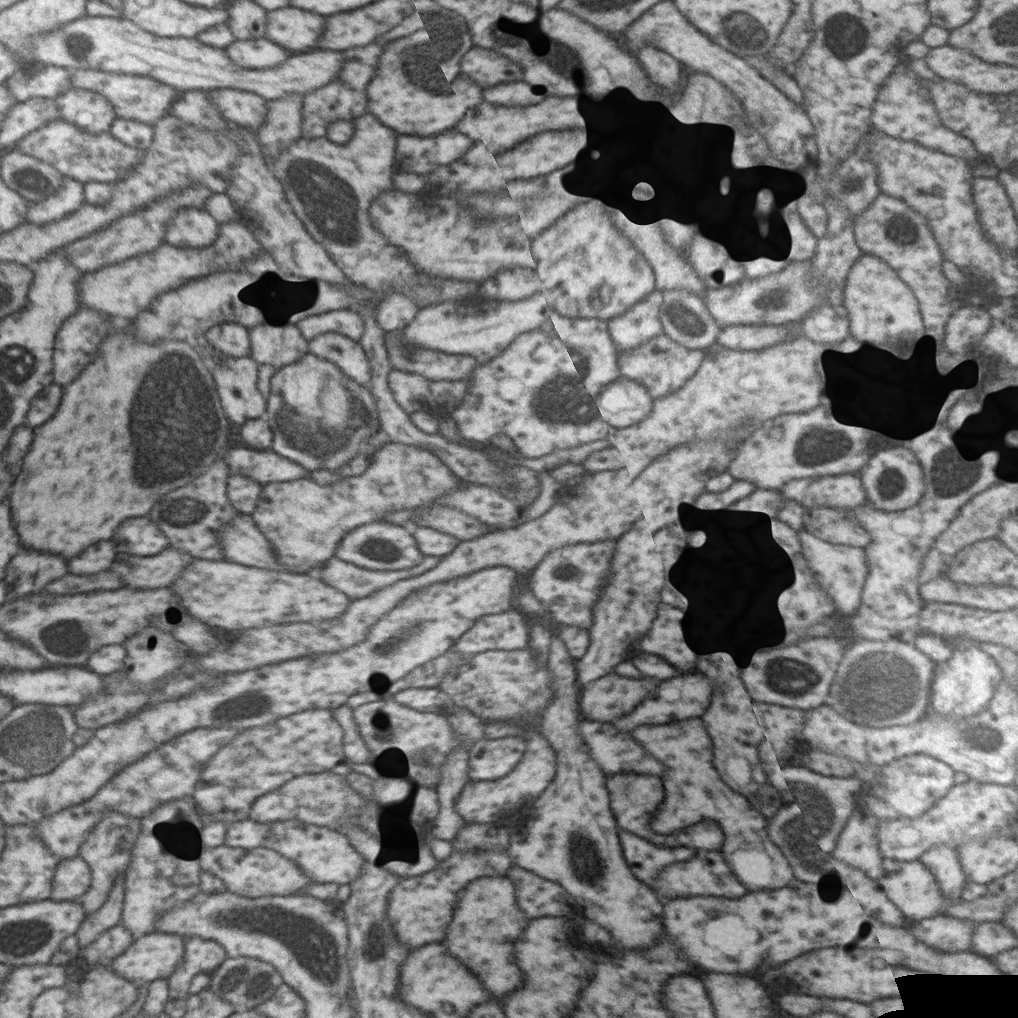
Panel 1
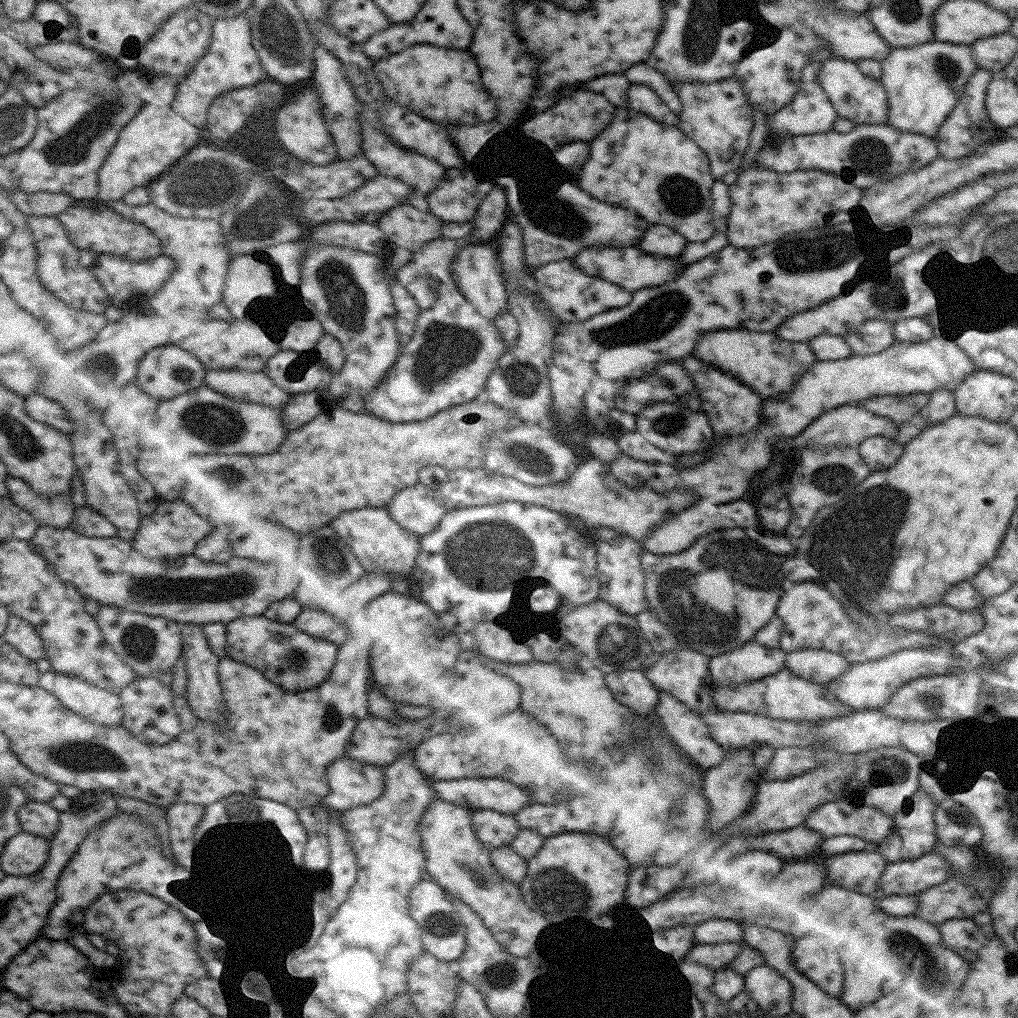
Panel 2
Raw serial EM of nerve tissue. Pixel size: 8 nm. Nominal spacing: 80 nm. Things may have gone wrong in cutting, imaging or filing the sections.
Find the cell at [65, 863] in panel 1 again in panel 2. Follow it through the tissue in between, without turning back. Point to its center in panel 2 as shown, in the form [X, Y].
[1005, 102]

